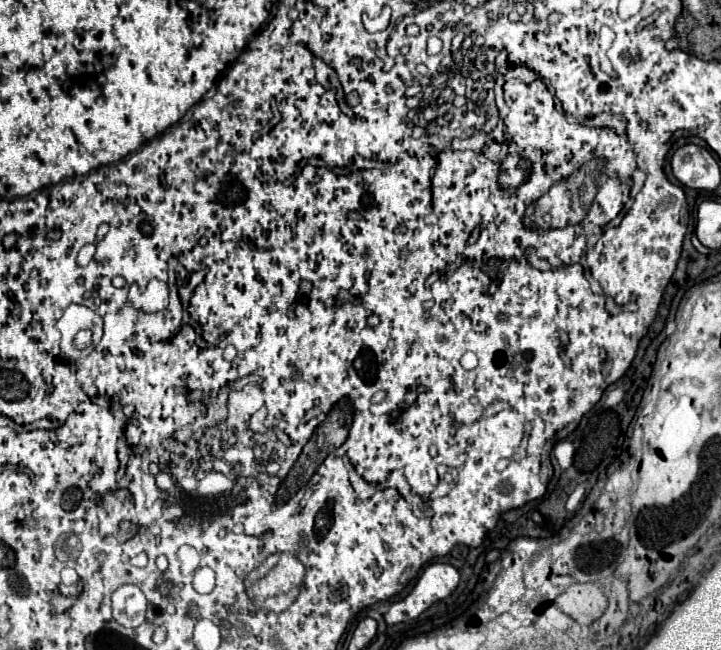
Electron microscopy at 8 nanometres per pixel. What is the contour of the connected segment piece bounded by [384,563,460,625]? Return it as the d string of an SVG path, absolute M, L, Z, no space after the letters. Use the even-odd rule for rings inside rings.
M430 563L414 589L402 599L394 601L384 615L388 625L396 625L402 621L416 619L420 613L424 613L432 603L442 601L448 597L460 581L460 573L450 563Z

